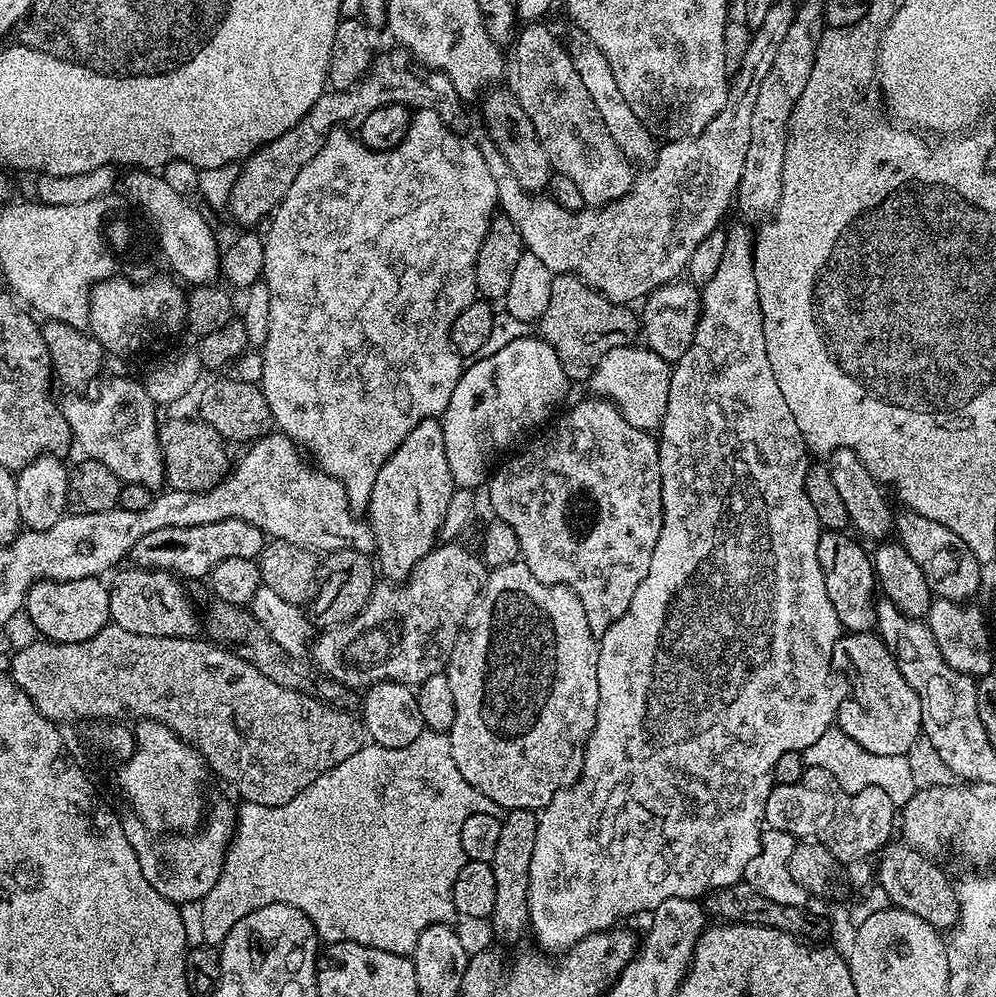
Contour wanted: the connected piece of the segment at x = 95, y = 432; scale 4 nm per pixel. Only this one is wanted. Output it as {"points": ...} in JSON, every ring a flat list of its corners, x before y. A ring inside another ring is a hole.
{"points":[[112,376,104,385,101,383,95,389,96,396,87,400,87,395,72,394,69,400,62,404,62,411,66,422,72,431,75,443,80,443,83,455,90,460,101,460,124,484,140,483,151,490,165,487,164,459,160,449,160,424,156,420,158,405,151,400,139,379,131,380,128,376]]}

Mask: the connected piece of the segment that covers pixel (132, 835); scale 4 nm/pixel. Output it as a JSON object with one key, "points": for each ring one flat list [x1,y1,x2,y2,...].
{"points":[[220,800,207,809,202,826,191,834,153,834,137,818,128,814,123,817,124,833,142,866,142,878,162,894,170,903,177,906,192,904,204,899,220,877,224,865,224,855,232,843,236,832,237,809,228,800]]}

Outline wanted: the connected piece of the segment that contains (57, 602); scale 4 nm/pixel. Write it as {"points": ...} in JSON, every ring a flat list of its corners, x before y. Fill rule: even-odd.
{"points":[[91,576,77,580,38,580,28,590,26,613,43,639,54,644,81,644,111,621,109,585]]}

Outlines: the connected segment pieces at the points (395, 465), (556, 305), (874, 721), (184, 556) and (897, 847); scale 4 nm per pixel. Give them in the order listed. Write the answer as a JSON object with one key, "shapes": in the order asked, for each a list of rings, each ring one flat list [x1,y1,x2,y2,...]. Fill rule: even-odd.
{"shapes":[[[433,418,431,420,423,420,418,422,418,426,414,426,414,430,410,430,410,434,406,434,406,438,402,442,402,446,398,446,398,450,394,450,394,454,388,457,388,461,382,466,382,470,378,470,378,478,374,482,374,490,370,494,370,502,368,503,368,511,366,519,372,525,372,536,376,539,374,549,374,560,378,565,378,572,385,581,403,582,408,579,408,575,414,570,414,566,418,566,418,562,422,562,422,558,426,558,426,554,431,552,438,543,440,527,446,518,446,506,450,506,450,498,454,491,452,475,450,474,450,464,446,462,446,444,442,442,442,426,440,420]],[[553,275,550,302,546,314,538,321,539,335,558,354,558,362,566,370,569,381,587,381,596,364,608,350,626,347,635,341,641,331,637,313,627,304,616,304,602,293,594,291,576,276]],[[848,632,838,638,832,655,832,666,843,679,850,695,840,703,836,724,862,750,883,756,906,756,914,741,922,734,922,706,918,694,910,690,910,682,902,678,890,650,872,632]],[[223,520,210,526,186,526,185,528,167,528,154,530,154,534,146,534,138,538,132,547,130,560,135,567,151,568,162,572,170,572,177,577,207,577,220,562,226,558,248,558,256,560,264,549,266,537,253,524,245,520]],[[898,840,885,844,880,850,876,862,878,862,878,882,882,890,886,890,888,902,891,907,901,908,907,912,916,912,920,918,930,922,938,930,950,930,956,924,960,916,960,907,953,883,949,880,947,874,936,864,927,853,918,851,913,846]]]}

